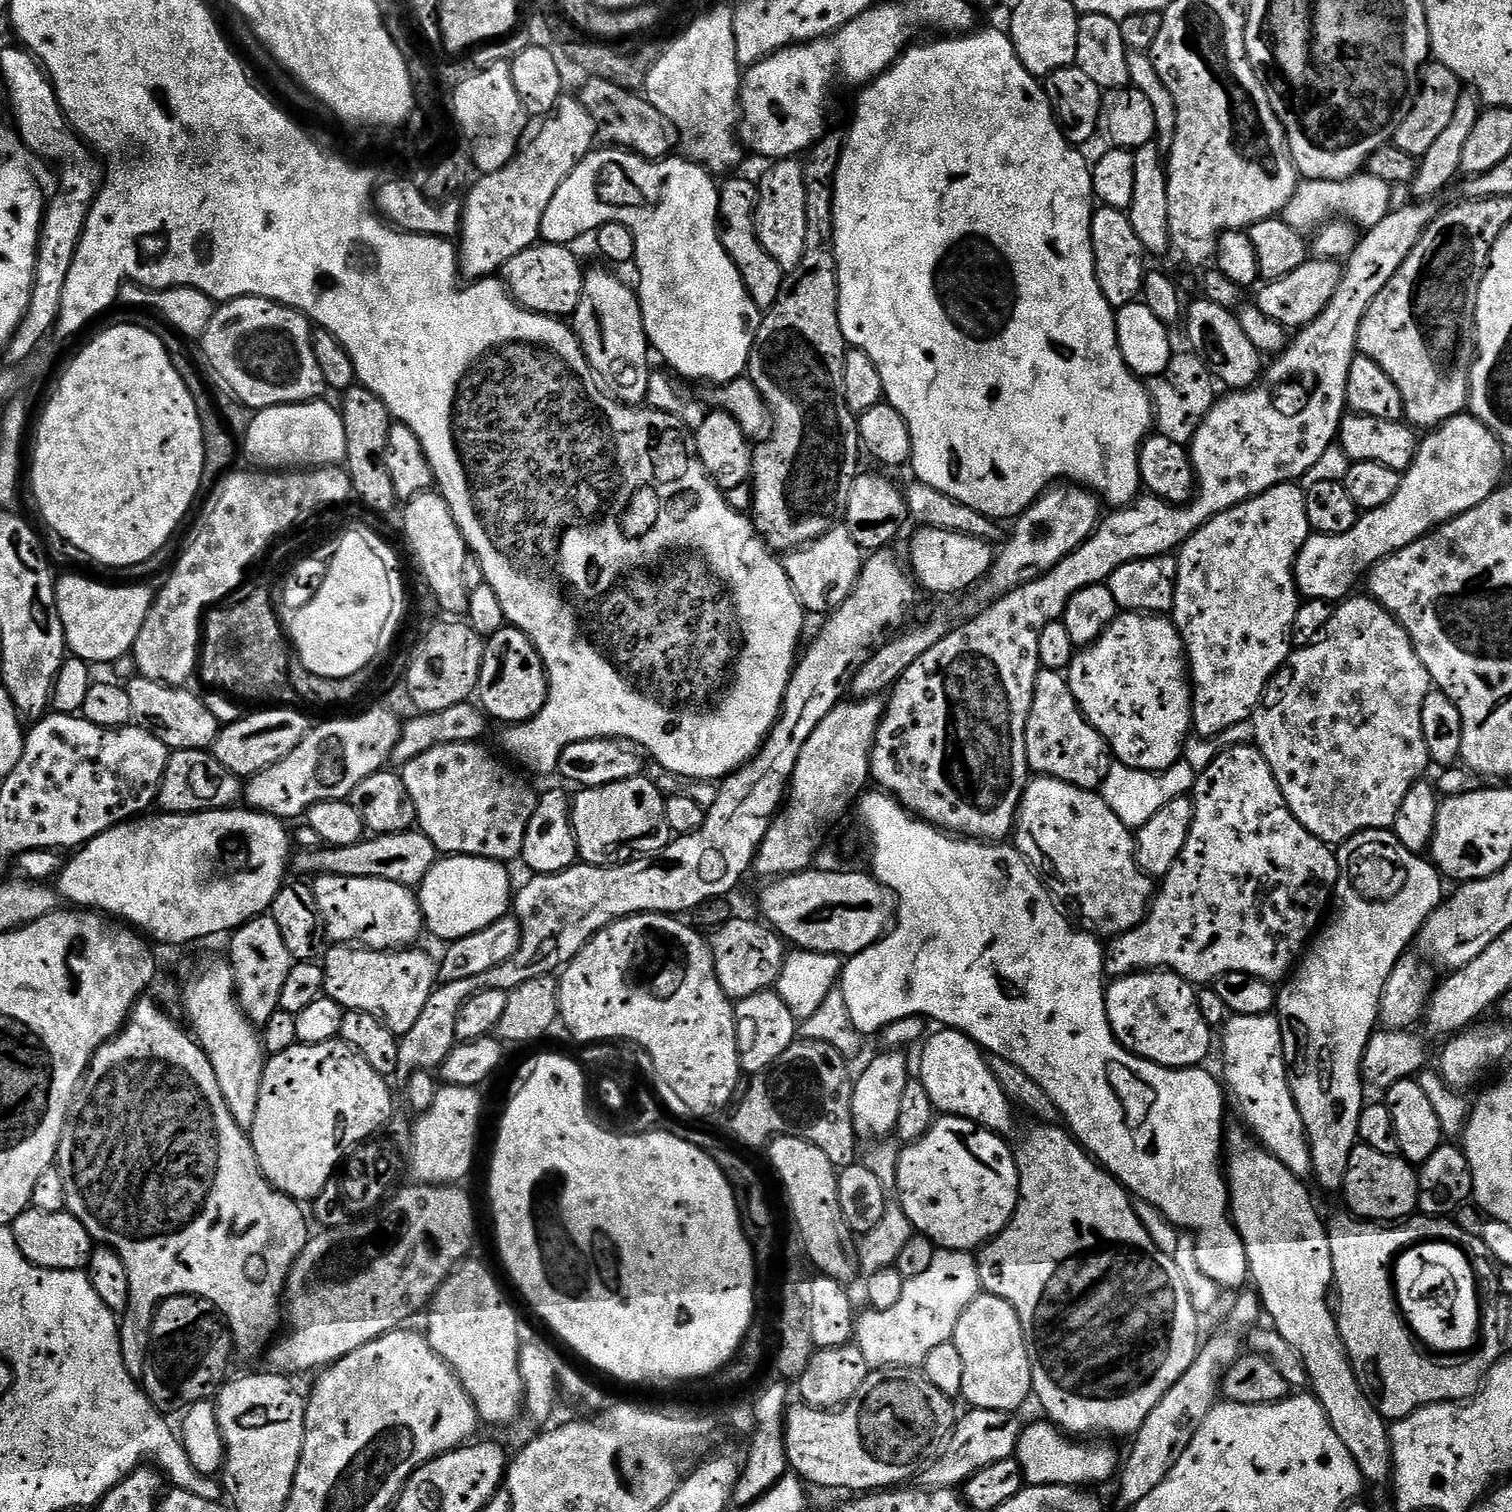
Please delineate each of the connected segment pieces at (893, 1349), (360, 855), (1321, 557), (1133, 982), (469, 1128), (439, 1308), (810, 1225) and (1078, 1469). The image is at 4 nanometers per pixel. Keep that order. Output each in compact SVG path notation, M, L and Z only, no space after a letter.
M937 1251L934 1262L924 1273L905 1280L902 1295L891 1310L868 1308L857 1315L854 1343L862 1350L869 1369L919 1369L934 1346L951 1341L958 1318L982 1292L976 1261L972 1252Z
M419 830L399 832L389 836L373 835L365 838L354 846L338 846L330 848L321 846L300 850L293 855L290 868L300 878L317 876L341 876L342 878L382 878L386 882L398 882L409 886L418 886L430 874L436 864L438 853L434 842L426 838Z
M1460 413L1425 436L1428 437L1421 439L1411 466L1401 477L1398 494L1390 502L1364 512L1346 534L1309 535L1295 562L1296 587L1301 597L1343 601L1354 590L1356 580L1378 561L1478 506L1503 481L1507 451L1497 436L1475 416Z
M1149 970L1113 979L1104 993L1116 1041L1128 1052L1164 1068L1194 1068L1205 1063L1213 1029L1198 1010L1197 989L1176 972Z
M444 1084L437 1087L430 1110L419 1113L410 1128L410 1176L417 1184L459 1185L472 1172L476 1160L476 1135L484 1100L475 1088Z
M471 1260L461 1263L432 1297L426 1312L426 1335L432 1349L456 1371L474 1402L477 1417L483 1423L512 1424L521 1419L525 1407L519 1374L520 1320L487 1266Z
M777 1136L771 1144L767 1145L767 1152L768 1160L772 1163L773 1170L780 1175L780 1184L784 1187L785 1194L788 1195L788 1208L792 1211L794 1222L792 1224L801 1234L803 1251L806 1256L812 1259L813 1266L817 1268L815 1271L830 1277L831 1280L838 1281L839 1284L851 1285L856 1280L854 1279L855 1276L860 1276L862 1271L857 1256L857 1241L842 1218L842 1206L838 1202L837 1168L830 1162L830 1158L826 1158L826 1154L822 1154L822 1150L818 1150L816 1144L806 1142L802 1138Z
M1043 1422L1044 1424L1032 1424L1023 1429L1020 1433L1020 1441L1016 1447L1014 1459L1020 1464L1024 1471L1025 1481L1029 1485L1034 1484L1057 1484L1067 1488L1079 1489L1081 1486L1092 1486L1088 1484L1100 1484L1117 1475L1118 1460L1116 1464L1116 1452L1108 1445L1108 1442L1081 1442L1060 1431L1055 1424Z

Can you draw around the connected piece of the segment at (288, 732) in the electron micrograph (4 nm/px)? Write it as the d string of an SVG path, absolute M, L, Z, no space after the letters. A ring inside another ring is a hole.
M268 706L264 712L251 712L233 724L225 724L216 736L216 741L212 743L211 754L226 766L236 776L241 778L251 778L257 776L262 770L282 762L302 738L310 731L310 723L297 709L292 706Z

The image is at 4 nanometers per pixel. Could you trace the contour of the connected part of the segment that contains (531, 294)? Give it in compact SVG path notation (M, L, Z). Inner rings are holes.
M537 242L531 248L514 254L502 269L502 279L508 294L528 312L543 316L568 318L573 315L582 298L585 269L580 268L580 260L564 242Z

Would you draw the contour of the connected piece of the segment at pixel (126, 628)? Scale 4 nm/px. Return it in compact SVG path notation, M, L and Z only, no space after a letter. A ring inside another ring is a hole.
M60 576L56 581L56 605L58 606L58 614L62 618L62 626L64 627L64 643L67 651L71 653L73 657L82 659L89 666L96 666L96 664L112 664L115 660L120 660L125 655L126 657L131 653L132 647L136 644L140 631L142 630L146 618L150 614L152 609L152 602L154 599L153 589L148 589L149 585L144 582L120 582L120 585L116 584L99 584L96 580L87 580L84 576Z

